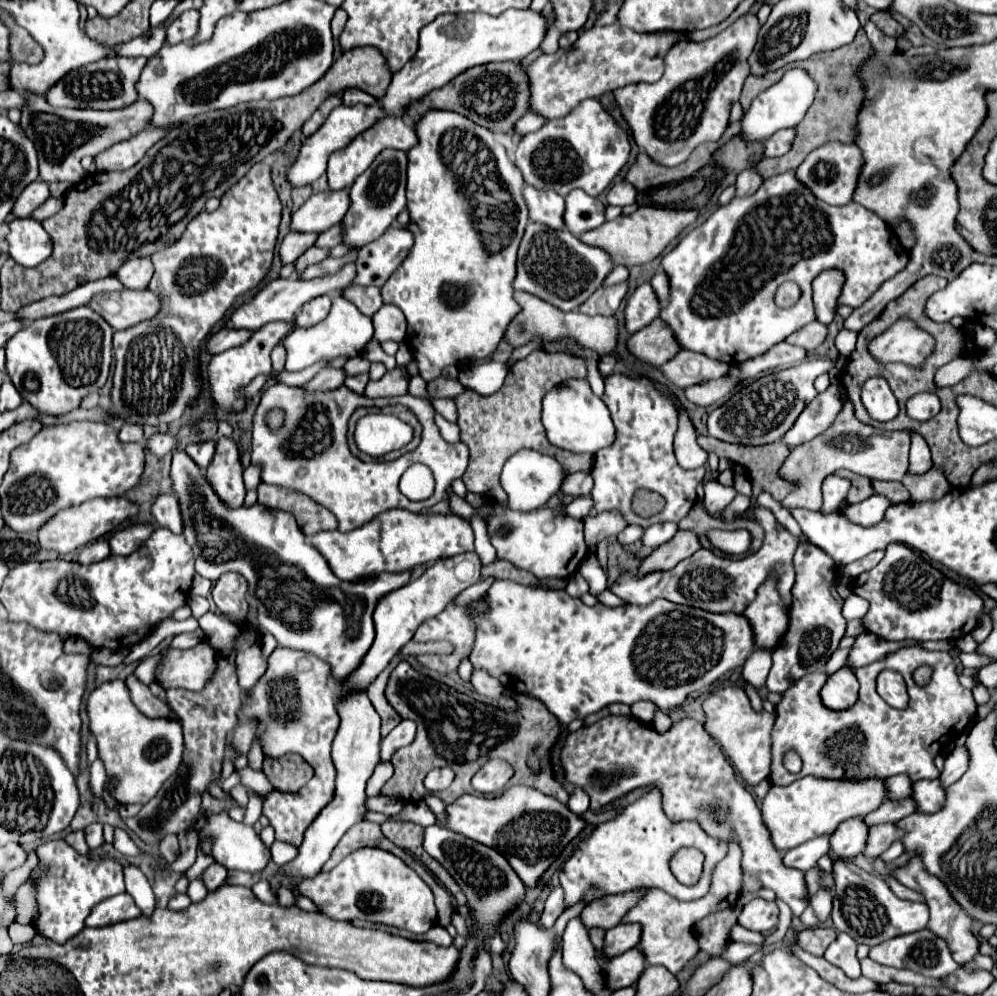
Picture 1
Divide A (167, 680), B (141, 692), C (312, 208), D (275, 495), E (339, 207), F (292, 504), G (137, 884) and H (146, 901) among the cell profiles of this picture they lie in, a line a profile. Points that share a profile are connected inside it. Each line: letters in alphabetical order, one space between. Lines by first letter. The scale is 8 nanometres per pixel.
A
B
C E
D F
G H

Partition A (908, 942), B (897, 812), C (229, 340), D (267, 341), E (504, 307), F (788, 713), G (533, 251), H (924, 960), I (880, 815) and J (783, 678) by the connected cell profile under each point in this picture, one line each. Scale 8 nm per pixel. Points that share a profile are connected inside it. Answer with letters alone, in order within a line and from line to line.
A H
B I
C
D
E
F
G
J

